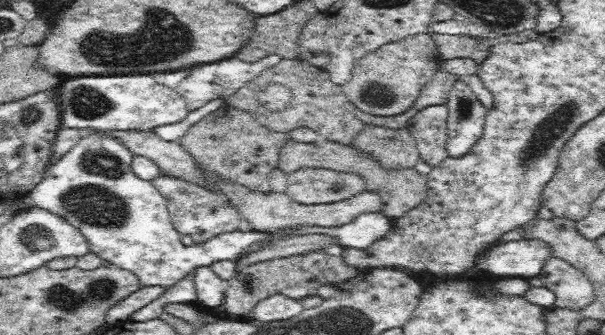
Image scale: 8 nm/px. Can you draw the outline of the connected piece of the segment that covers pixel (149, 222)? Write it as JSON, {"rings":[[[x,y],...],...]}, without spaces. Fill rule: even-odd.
{"rings":[[[92,132],[85,135],[68,153],[64,153],[58,161],[48,165],[45,174],[42,175],[44,179],[28,192],[28,197],[24,197],[21,210],[31,207],[46,208],[57,216],[62,216],[66,222],[82,232],[88,240],[90,252],[110,261],[116,268],[131,271],[139,278],[141,286],[162,286],[166,289],[182,281],[197,267],[209,266],[222,260],[234,262],[239,258],[238,255],[249,250],[251,246],[274,239],[274,232],[236,230],[215,235],[211,240],[201,244],[185,246],[182,244],[182,235],[171,222],[165,198],[155,189],[151,180],[140,179],[132,172],[132,159],[134,154],[112,133],[108,135]]]}

